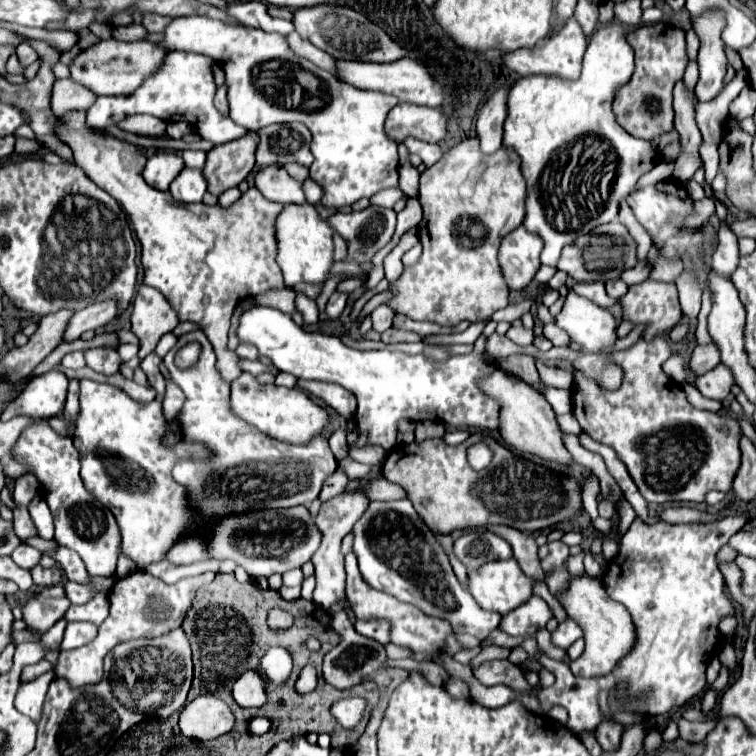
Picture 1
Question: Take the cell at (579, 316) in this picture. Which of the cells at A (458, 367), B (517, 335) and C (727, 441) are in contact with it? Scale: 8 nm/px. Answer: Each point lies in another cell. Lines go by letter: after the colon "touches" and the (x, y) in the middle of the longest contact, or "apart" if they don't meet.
A: apart
B: apart
C: touches (596, 382)

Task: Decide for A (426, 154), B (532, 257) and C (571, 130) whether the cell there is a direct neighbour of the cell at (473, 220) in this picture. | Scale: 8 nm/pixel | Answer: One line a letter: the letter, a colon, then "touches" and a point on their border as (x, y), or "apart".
A: touches (437, 161)
B: touches (498, 258)
C: touches (522, 175)

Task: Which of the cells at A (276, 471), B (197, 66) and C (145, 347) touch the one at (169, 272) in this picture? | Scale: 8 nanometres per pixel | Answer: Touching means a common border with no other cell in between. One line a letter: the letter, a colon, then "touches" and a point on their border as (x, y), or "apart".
A: touches (215, 355)
B: touches (86, 122)
C: touches (165, 299)

